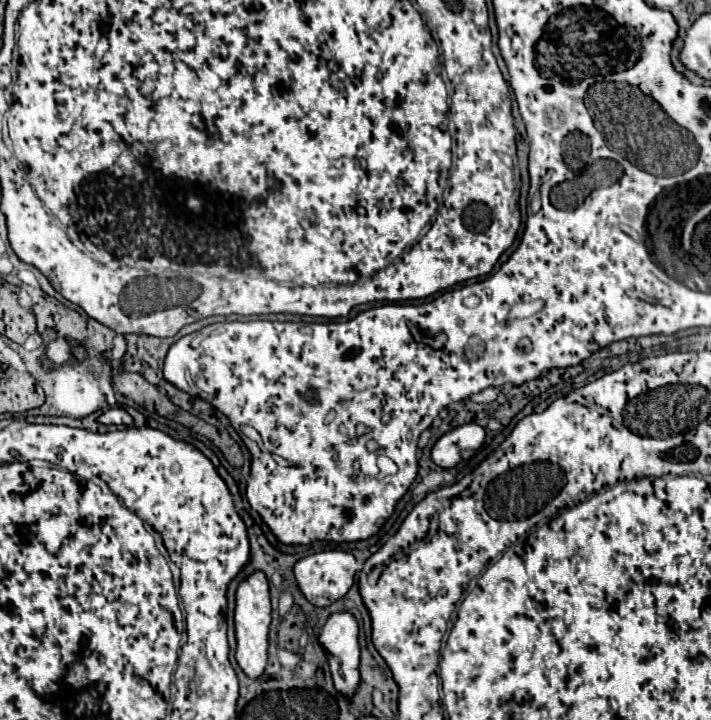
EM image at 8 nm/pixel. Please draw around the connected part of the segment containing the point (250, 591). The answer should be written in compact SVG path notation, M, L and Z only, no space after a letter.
M253 572L237 588L235 604L235 632L237 632L237 652L235 658L243 672L251 678L259 678L267 666L267 634L271 624L271 602L269 602L269 582L263 572Z

